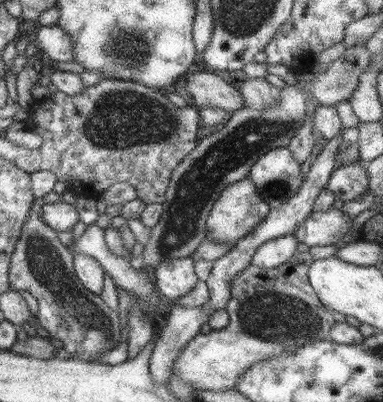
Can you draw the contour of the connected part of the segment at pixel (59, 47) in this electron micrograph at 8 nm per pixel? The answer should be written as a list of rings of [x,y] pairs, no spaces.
[[[58,25],[39,26],[35,35],[35,44],[38,51],[44,52],[50,60],[66,62],[74,60],[72,40]]]

